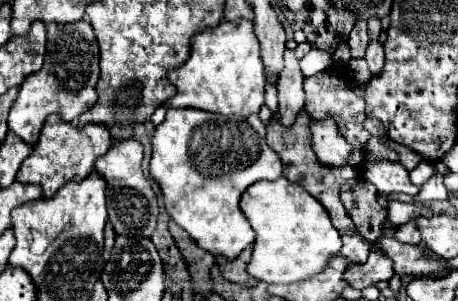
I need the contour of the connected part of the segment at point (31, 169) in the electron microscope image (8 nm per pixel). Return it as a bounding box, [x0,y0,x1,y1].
[16,114,112,198]

